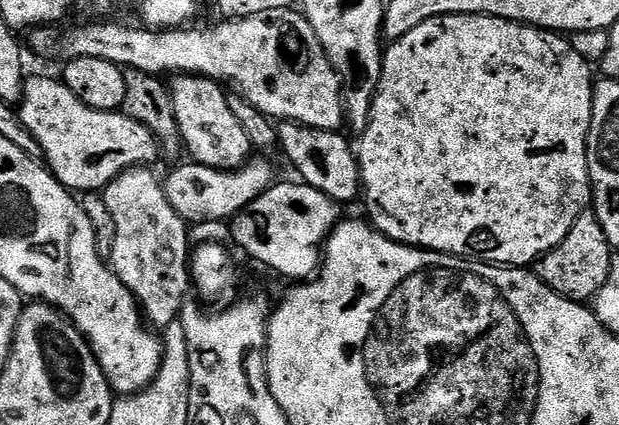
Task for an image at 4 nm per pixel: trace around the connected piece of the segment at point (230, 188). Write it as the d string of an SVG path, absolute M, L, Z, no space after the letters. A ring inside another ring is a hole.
M256 157L245 162L239 170L215 170L209 166L195 164L178 167L169 178L163 179L166 200L170 200L170 208L178 212L178 216L185 224L222 222L235 218L274 184L272 166L264 159L267 157Z

